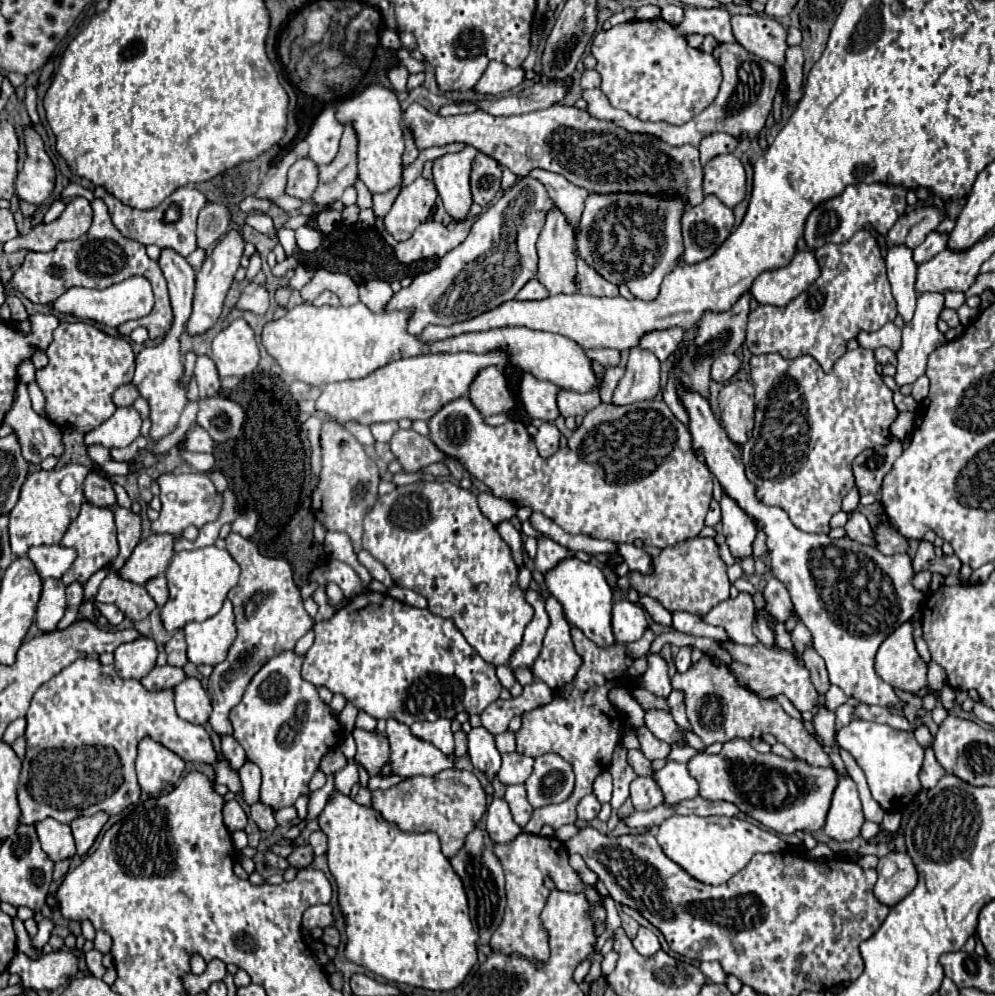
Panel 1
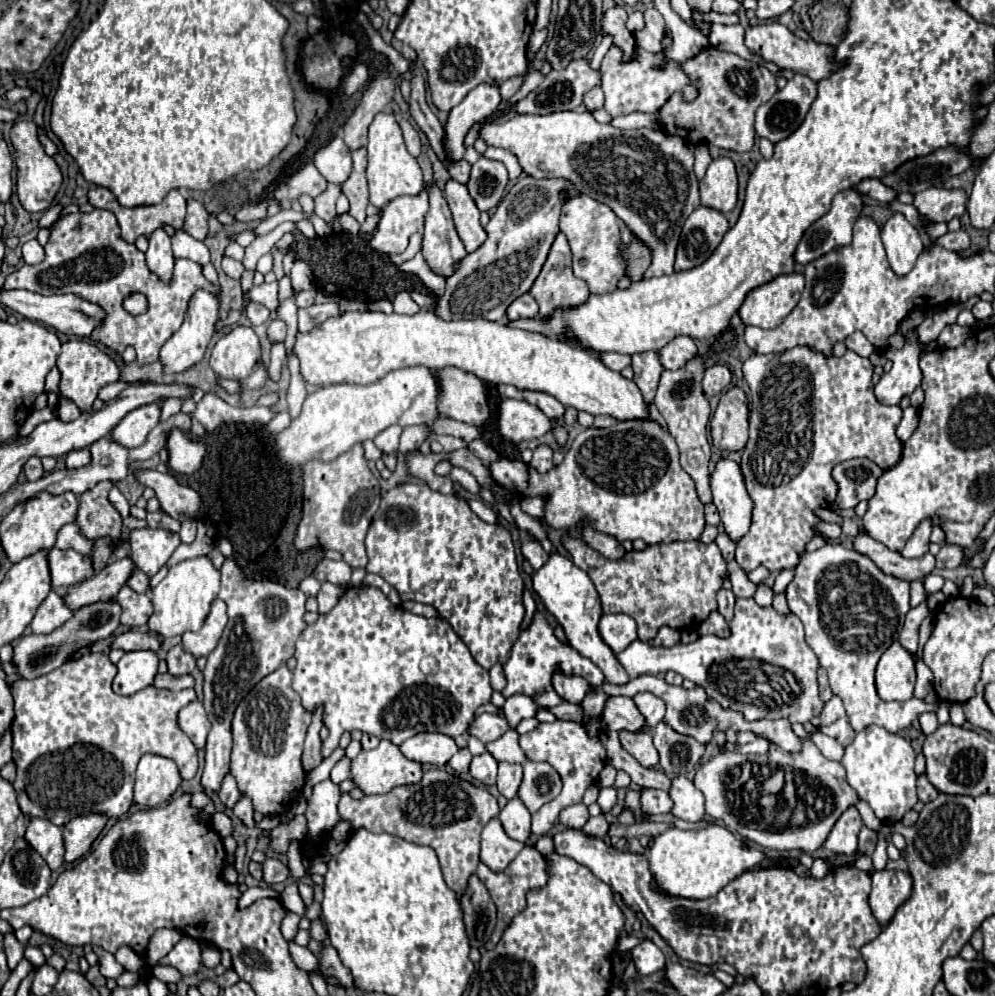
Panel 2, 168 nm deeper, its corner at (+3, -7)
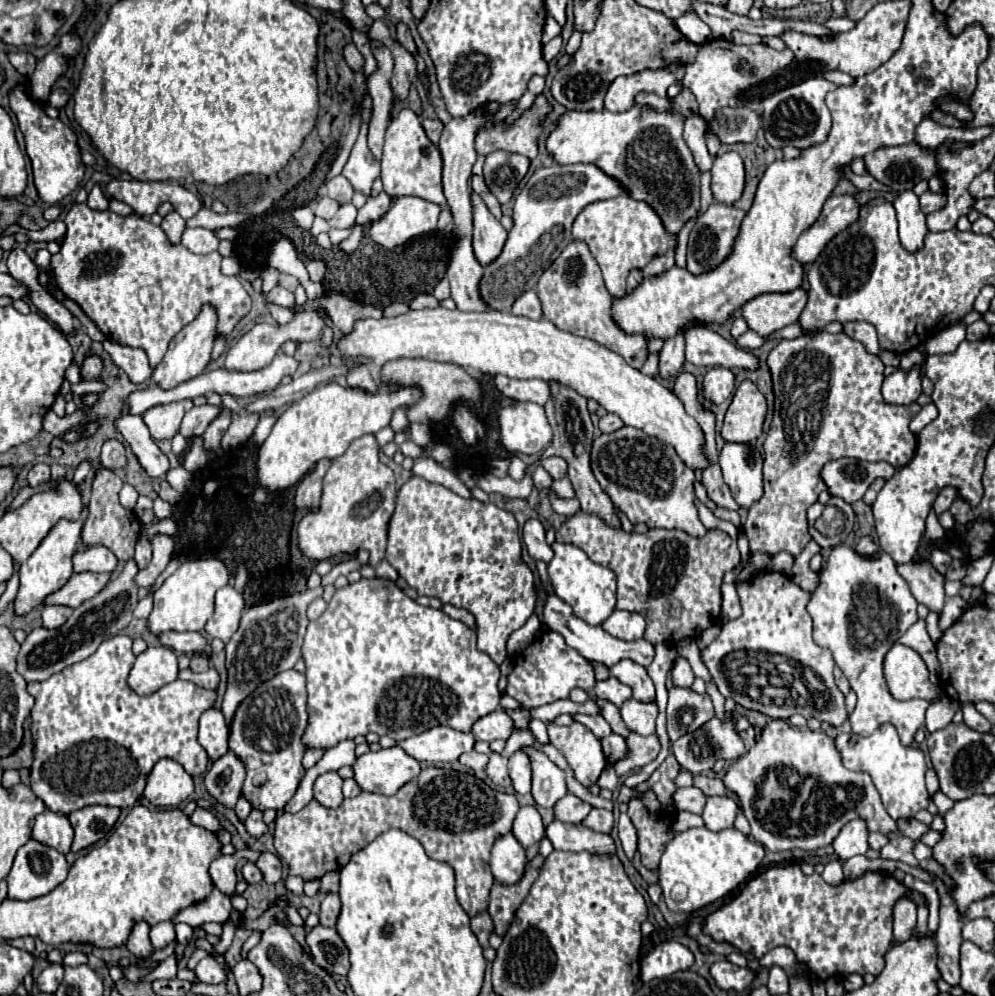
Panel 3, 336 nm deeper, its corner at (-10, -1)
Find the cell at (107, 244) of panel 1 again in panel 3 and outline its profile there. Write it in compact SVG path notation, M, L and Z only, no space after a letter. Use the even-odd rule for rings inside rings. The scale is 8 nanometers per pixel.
M73 204L65 216L67 234L61 242L61 250L51 256L51 272L39 272L39 282L47 284L47 278L57 282L57 288L71 300L75 300L83 312L99 326L105 338L121 344L143 348L149 356L149 364L155 368L171 342L171 338L189 322L193 322L203 304L213 304L219 312L219 334L229 334L235 324L251 310L251 298L237 280L237 276L225 276L219 270L221 254L193 254L183 244L167 246L167 236L147 218L129 214L119 216L113 212L91 210L87 204Z

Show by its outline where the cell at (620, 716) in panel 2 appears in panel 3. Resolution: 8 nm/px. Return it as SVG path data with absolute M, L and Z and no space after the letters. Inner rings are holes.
M609 678L605 682L597 682L595 688L593 688L595 696L599 698L605 698L609 702L613 702L615 706L623 706L627 700L631 700L631 688L621 684L617 678Z

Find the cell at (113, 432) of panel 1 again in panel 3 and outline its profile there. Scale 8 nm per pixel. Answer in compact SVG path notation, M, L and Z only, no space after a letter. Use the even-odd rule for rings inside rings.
M191 400L153 406L143 414L143 422L149 428L149 434L151 434L153 440L173 438L177 434L177 428L179 428L179 422L181 422L183 414L191 408L193 408Z

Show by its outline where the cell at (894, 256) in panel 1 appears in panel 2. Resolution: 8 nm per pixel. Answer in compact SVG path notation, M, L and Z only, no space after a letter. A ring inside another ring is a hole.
M896 212L884 224L882 242L888 254L888 262L898 276L906 276L914 268L916 258L924 248L918 230L900 212Z

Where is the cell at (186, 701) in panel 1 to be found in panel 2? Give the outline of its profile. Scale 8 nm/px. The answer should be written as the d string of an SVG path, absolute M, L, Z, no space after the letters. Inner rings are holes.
M194 700L188 706L184 706L178 714L178 724L182 732L188 734L188 738L194 742L196 748L206 746L206 736L210 732L210 720L206 718L206 710L202 702Z

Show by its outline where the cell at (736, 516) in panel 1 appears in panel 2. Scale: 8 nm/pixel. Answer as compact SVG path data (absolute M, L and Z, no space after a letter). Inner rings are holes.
M720 458L714 472L710 474L710 486L714 506L720 512L726 534L738 542L750 528L754 502L750 500L744 484L740 464L730 458Z

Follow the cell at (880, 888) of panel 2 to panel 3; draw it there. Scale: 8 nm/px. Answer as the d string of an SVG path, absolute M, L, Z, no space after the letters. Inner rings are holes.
M903 894L893 906L893 942L911 938L917 922L917 904L909 894Z

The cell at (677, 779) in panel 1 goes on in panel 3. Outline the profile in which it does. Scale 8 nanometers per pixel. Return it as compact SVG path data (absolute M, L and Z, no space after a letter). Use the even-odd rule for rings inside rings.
M707 796L701 816L705 820L705 826L709 830L717 832L717 830L733 826L735 814L737 814L737 804L731 798L727 798L727 796Z

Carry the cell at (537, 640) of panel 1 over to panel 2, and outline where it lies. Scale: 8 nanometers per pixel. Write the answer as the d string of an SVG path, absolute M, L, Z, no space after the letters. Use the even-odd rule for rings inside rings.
M536 612L530 628L526 628L520 638L516 640L516 644L512 646L512 652L510 652L510 658L508 662L504 664L504 672L506 672L506 688L502 690L502 696L504 698L510 698L514 694L524 694L524 696L536 696L540 692L548 692L552 690L552 674L554 672L566 672L566 676L582 676L586 678L592 686L600 686L604 684L604 674L602 670L588 658L580 656L574 648L570 646L564 646L556 640L554 636L554 630L548 626L548 622L544 620L544 616L540 612Z

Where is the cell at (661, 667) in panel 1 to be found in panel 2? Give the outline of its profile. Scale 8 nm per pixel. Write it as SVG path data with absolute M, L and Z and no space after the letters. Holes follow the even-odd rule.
M644 692L644 694L634 696L634 704L636 704L636 708L642 712L642 716L646 720L646 728L642 728L642 730L652 732L656 728L656 724L664 718L664 710L666 710L664 702L660 698L656 698L654 694Z

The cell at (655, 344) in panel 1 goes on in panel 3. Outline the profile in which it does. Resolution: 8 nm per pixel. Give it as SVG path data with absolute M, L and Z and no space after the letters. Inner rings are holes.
M707 326L691 328L685 334L685 358L695 366L725 366L725 368L757 368L757 358Z

